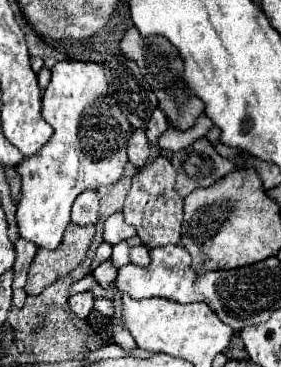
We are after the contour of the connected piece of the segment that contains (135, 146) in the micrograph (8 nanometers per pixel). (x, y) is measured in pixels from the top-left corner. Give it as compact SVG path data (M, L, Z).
M142 129L134 131L132 139L130 139L130 145L128 145L128 159L134 167L140 167L146 163L146 157L148 157L148 141L146 141L146 135Z

